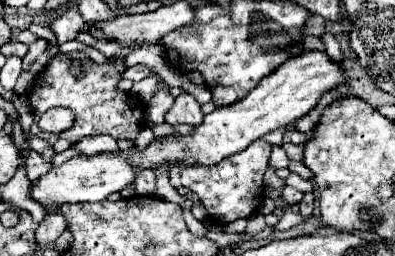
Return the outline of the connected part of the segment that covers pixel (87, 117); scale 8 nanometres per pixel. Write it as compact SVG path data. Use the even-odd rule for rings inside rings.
M58 53L48 67L36 77L28 101L32 107L34 123L30 127L30 133L42 139L48 139L53 145L59 138L68 139L70 143L78 143L86 135L110 135L114 139L136 139L140 129L142 129L142 115L144 115L144 103L130 93L120 93L118 91L118 81L120 75L126 71L124 59L112 59L110 63L94 63L90 57L84 53ZM72 59L82 61L82 75L74 77L68 71L68 63ZM50 107L70 107L76 113L76 125L74 129L68 129L62 135L53 133L42 133L36 125L42 113L46 113Z

